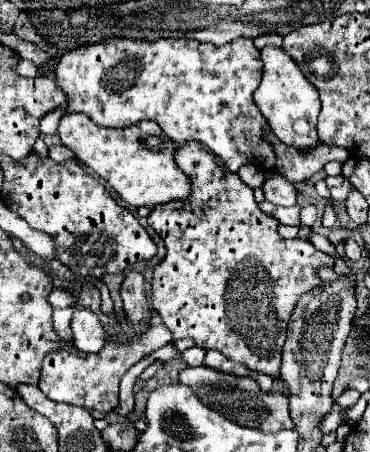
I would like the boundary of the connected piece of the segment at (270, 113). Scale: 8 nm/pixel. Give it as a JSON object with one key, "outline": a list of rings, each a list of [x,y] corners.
{"outline":[[[264,47],[262,63],[264,63],[264,75],[254,93],[254,101],[256,101],[258,109],[262,111],[262,115],[268,119],[272,133],[282,143],[296,147],[296,149],[316,147],[320,143],[318,135],[316,135],[316,119],[320,113],[318,91],[300,73],[300,69],[290,59],[290,55],[286,55],[280,47]]]}

